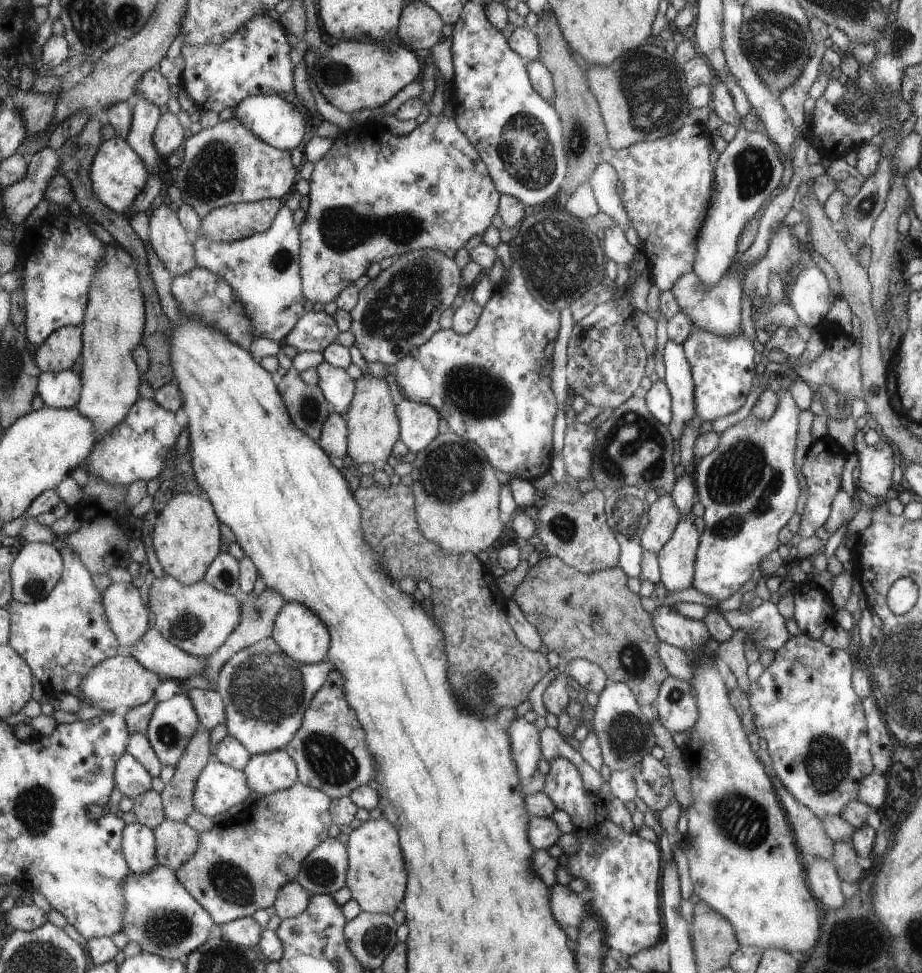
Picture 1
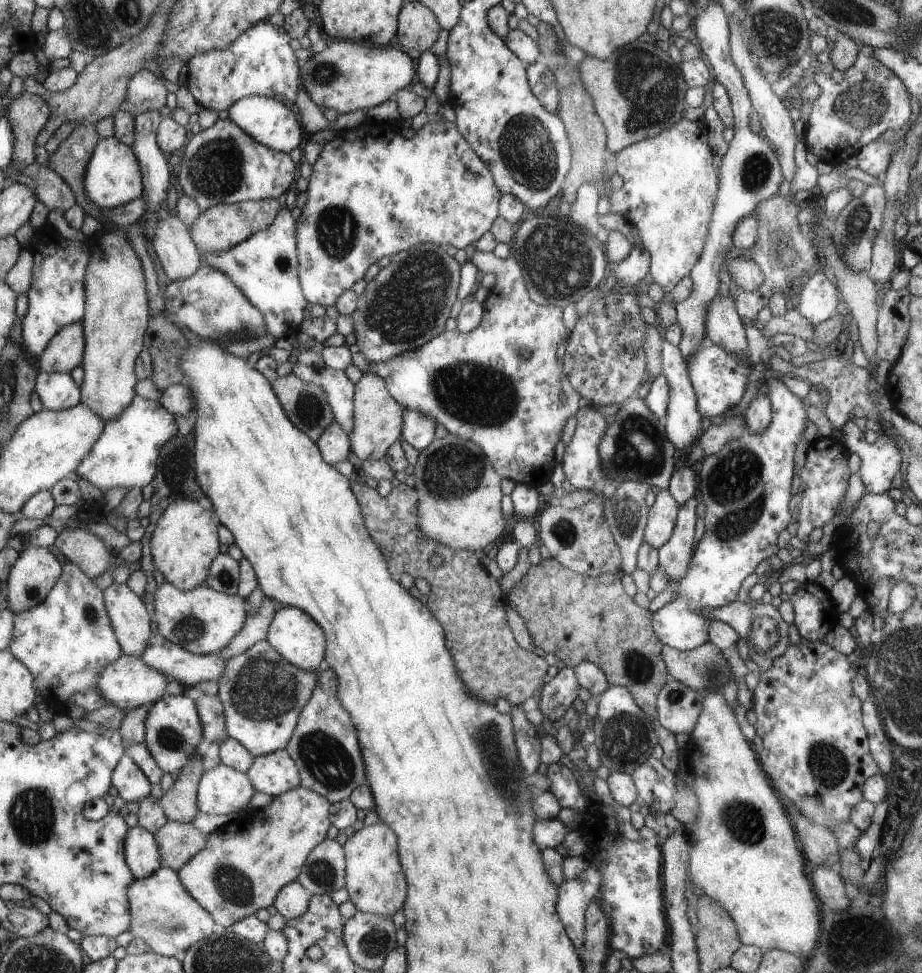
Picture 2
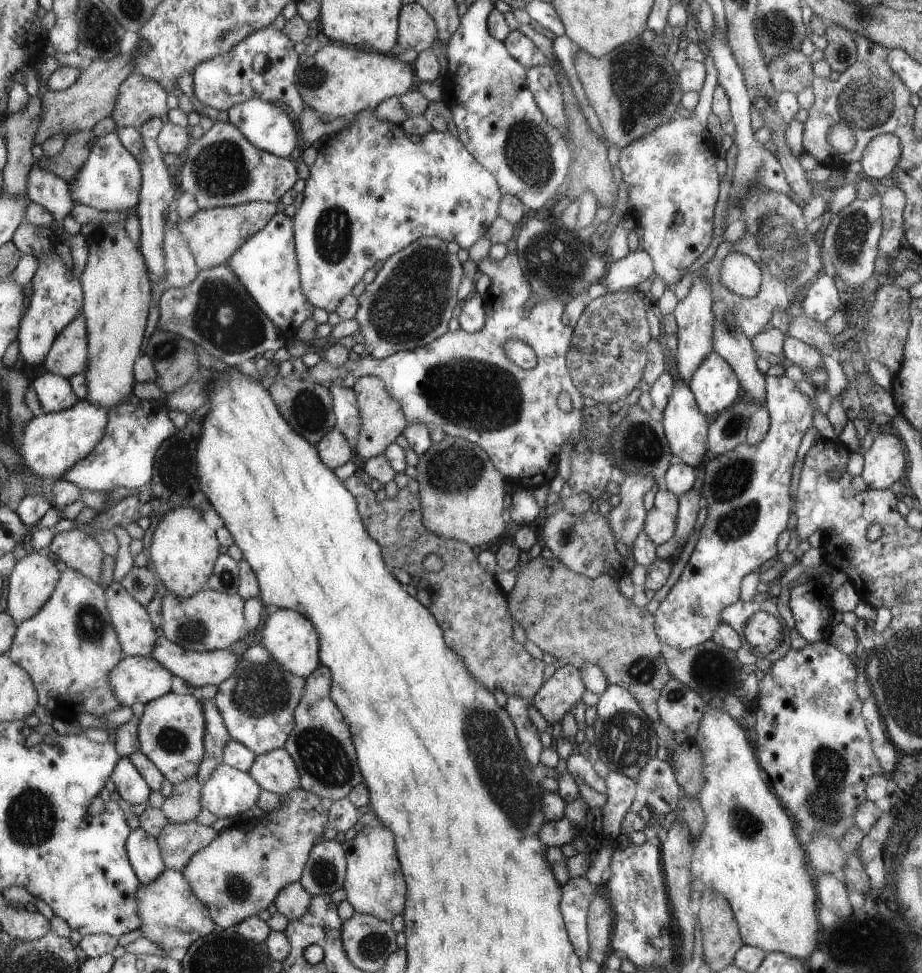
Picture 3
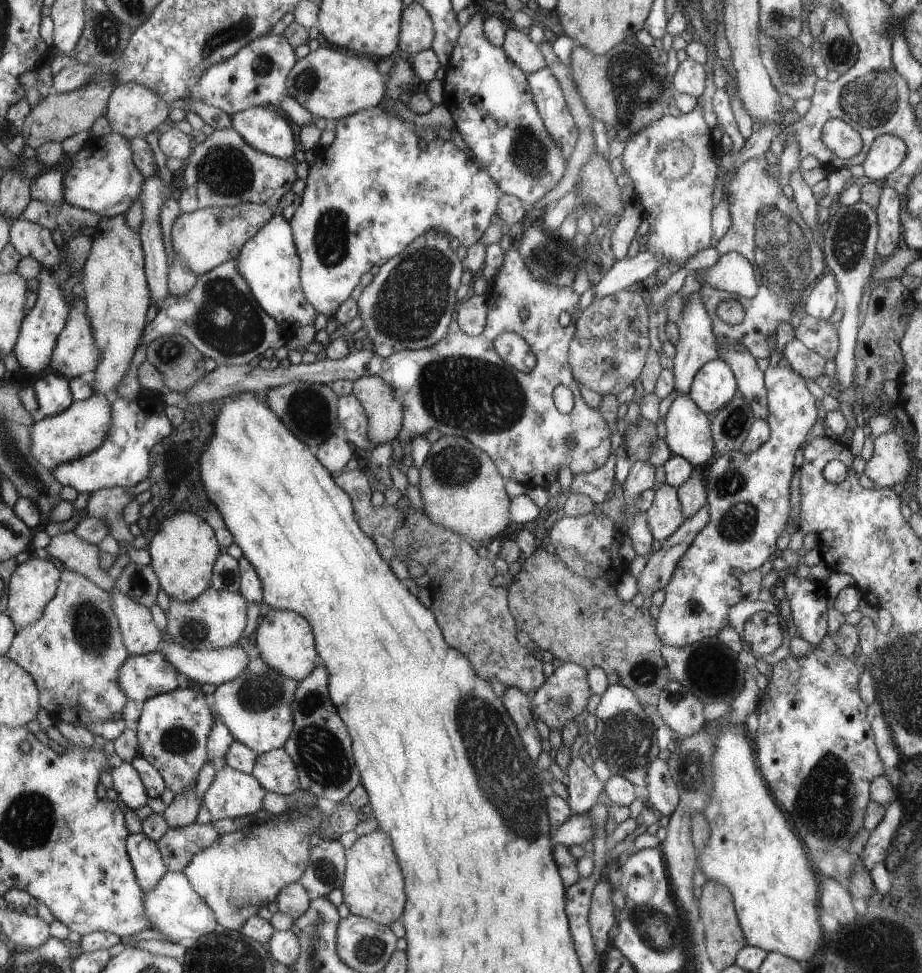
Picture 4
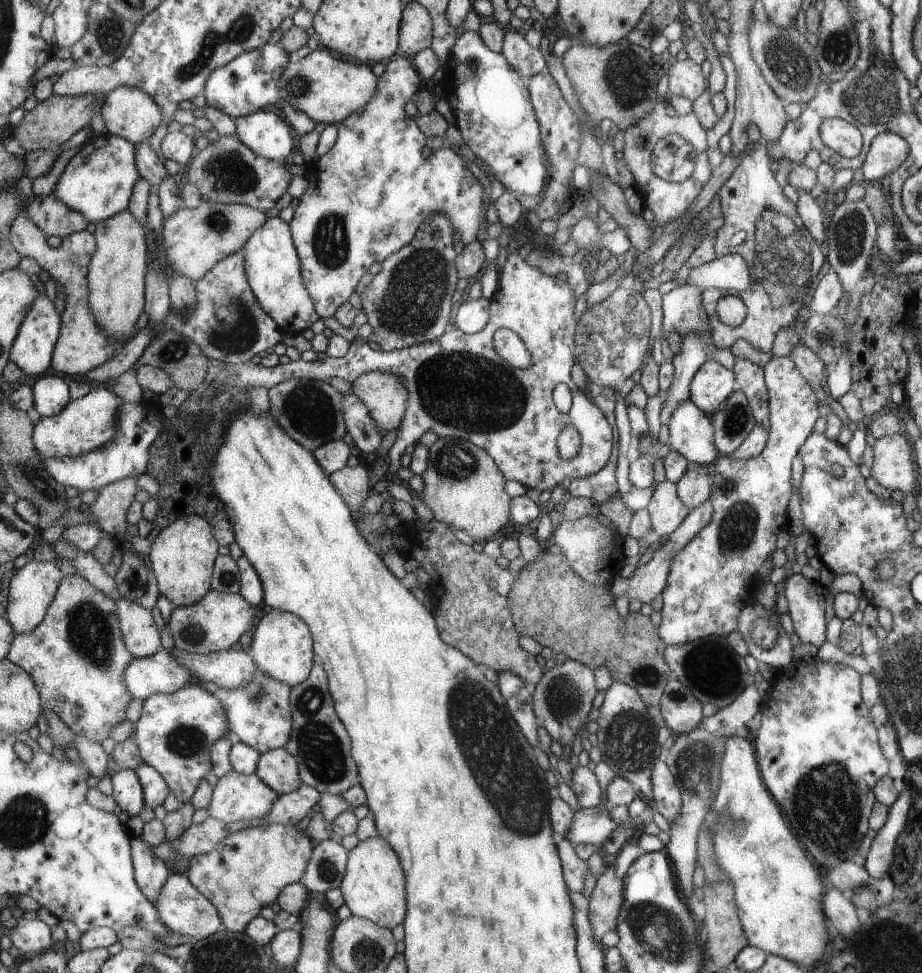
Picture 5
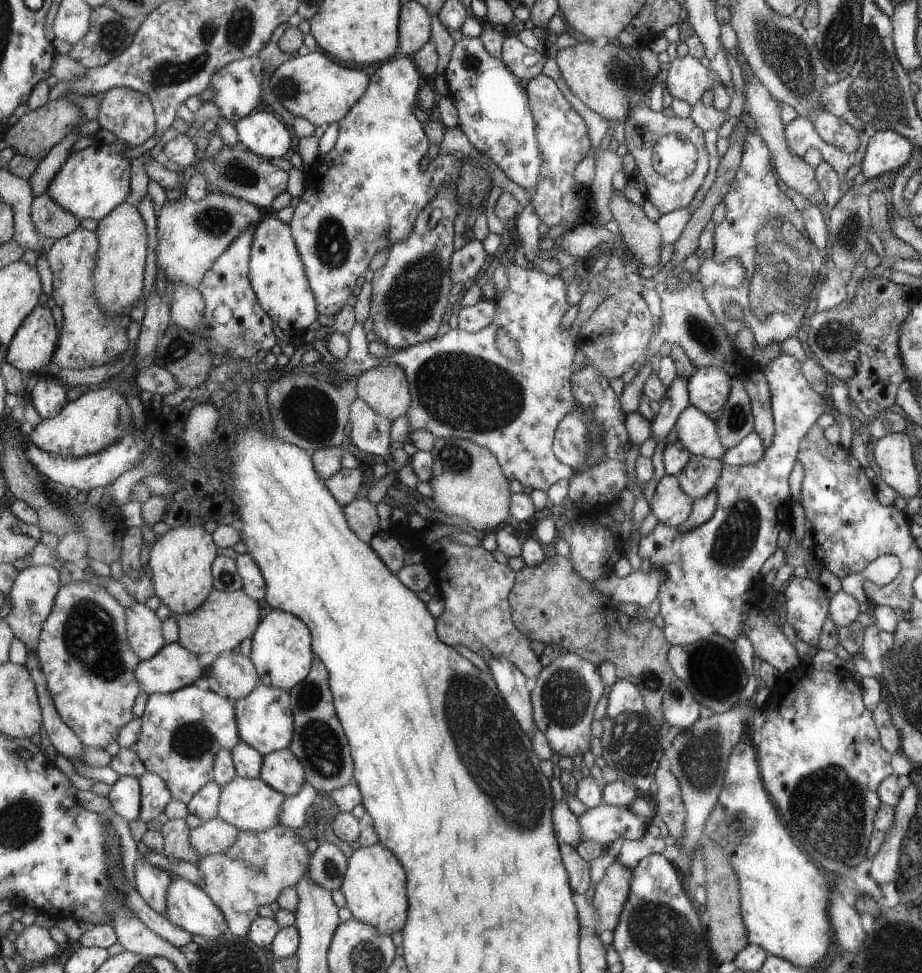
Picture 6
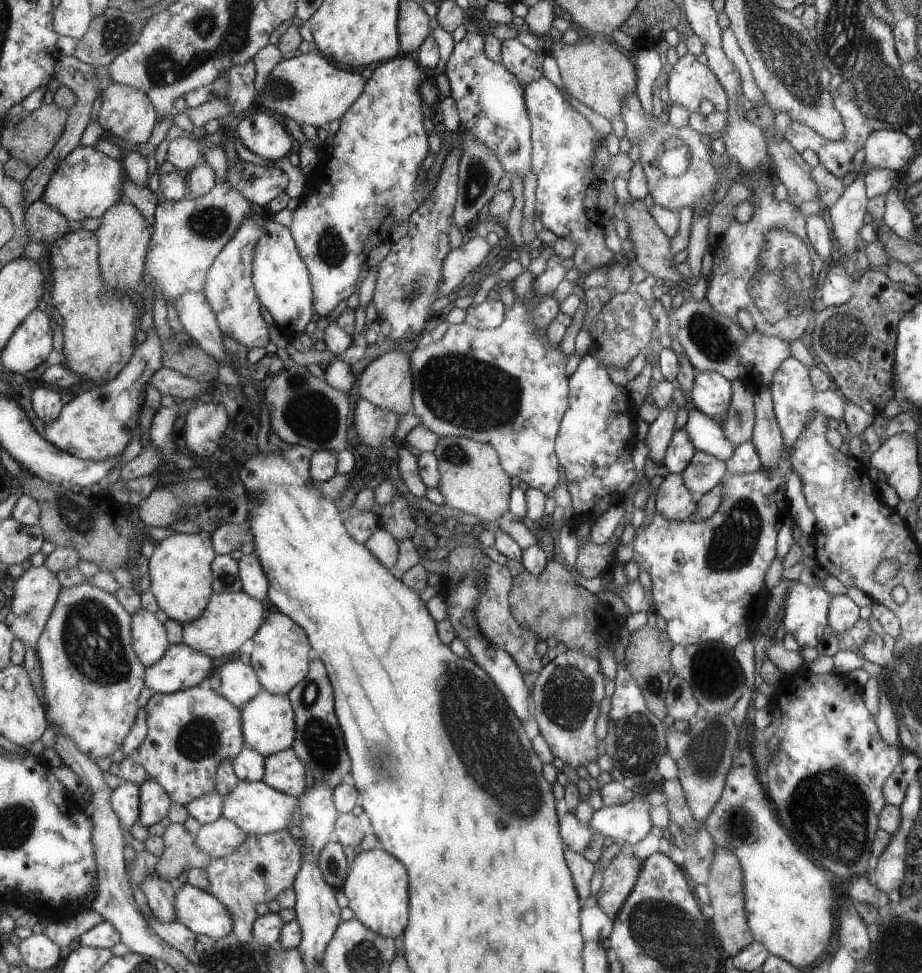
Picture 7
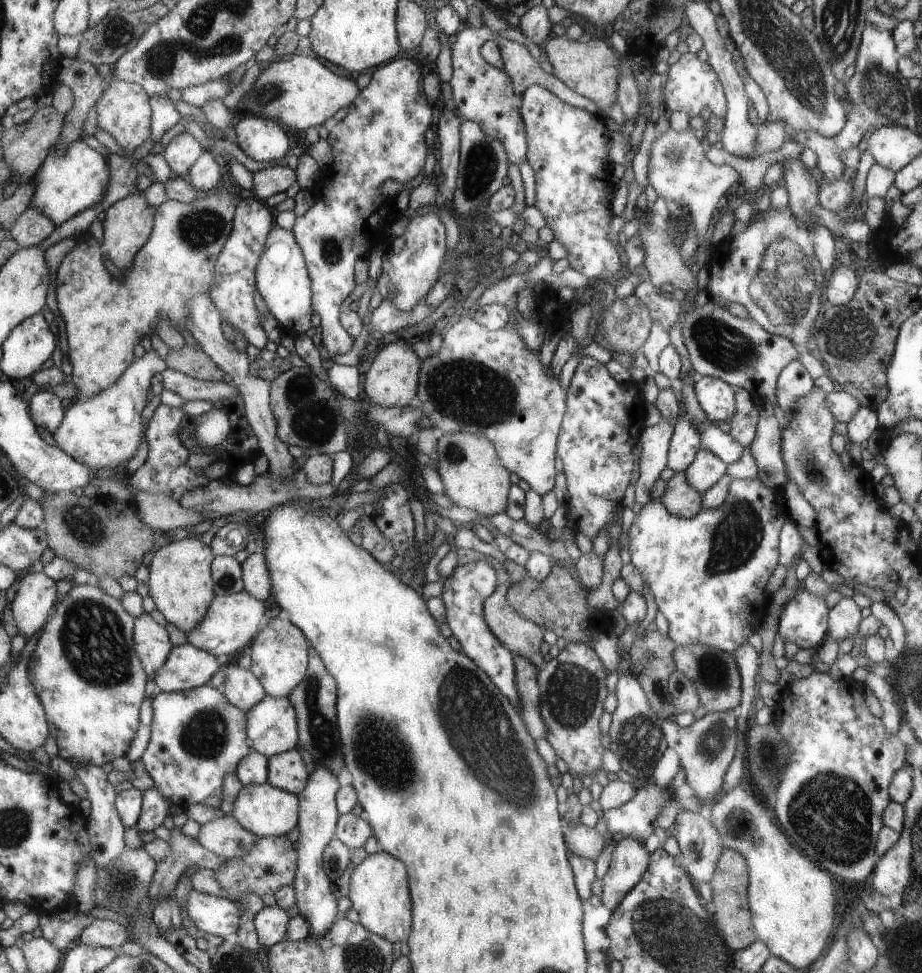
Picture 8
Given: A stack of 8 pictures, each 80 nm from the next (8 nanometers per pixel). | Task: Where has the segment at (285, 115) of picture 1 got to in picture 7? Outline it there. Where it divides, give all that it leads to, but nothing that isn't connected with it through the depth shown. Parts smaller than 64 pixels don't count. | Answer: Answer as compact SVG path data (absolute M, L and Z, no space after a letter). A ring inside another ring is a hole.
M263 111L246 116L238 124L235 135L249 151L268 161L287 157L293 148L293 137L287 127Z

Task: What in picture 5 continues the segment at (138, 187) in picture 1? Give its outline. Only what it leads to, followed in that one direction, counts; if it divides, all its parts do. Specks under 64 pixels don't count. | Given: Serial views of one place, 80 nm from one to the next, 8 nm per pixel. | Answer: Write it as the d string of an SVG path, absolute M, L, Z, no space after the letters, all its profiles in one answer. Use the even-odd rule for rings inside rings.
M111 133L93 136L70 160L54 196L96 224L106 221L130 205L137 181L142 177L136 163L136 144Z

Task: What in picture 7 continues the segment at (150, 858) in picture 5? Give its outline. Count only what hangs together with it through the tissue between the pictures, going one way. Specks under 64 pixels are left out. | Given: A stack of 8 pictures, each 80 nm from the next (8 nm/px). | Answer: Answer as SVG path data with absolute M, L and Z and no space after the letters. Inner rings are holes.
M155 872L145 876L141 890L147 898L148 906L161 922L170 923L177 921L176 915L176 883L170 883L158 877Z

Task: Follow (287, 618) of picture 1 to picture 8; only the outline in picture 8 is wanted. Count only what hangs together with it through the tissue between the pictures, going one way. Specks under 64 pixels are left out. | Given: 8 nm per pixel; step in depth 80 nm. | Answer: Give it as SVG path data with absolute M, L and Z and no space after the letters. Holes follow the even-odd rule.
M266 620L255 636L252 648L251 670L259 678L265 691L276 698L290 697L295 688L307 677L310 669L311 646L307 636L291 620Z

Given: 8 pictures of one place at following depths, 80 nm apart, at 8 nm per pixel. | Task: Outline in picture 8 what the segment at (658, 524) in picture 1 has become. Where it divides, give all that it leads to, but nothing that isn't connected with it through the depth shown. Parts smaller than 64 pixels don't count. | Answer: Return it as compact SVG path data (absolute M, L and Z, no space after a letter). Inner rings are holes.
M684 471L677 472L666 482L665 492L659 497L659 502L671 514L679 518L691 518L702 509L702 494L690 486Z

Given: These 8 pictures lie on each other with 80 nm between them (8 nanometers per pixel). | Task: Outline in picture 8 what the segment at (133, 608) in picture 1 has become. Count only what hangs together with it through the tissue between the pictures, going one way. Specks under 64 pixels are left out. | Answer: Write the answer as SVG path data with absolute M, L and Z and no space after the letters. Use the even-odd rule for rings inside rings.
M143 614L135 618L134 627L135 648L146 668L147 696L145 698L156 697L157 686L155 676L159 670L166 666L167 658L170 658L174 650L173 642L169 640L169 632L165 626L161 626L151 614Z

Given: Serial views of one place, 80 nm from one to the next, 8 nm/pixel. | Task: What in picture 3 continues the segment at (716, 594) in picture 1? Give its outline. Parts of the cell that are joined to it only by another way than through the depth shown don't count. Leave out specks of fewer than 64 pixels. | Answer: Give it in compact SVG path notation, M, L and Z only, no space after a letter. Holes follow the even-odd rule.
M785 373L780 376L765 376L764 387L766 390L764 406L767 409L770 420L769 428L764 439L754 445L747 445L745 442L739 443L732 451L727 451L719 456L705 460L699 469L698 488L701 491L701 495L707 509L706 517L703 526L698 530L699 535L689 559L685 562L685 566L683 566L679 577L671 586L665 598L663 598L659 603L654 614L654 630L658 635L658 638L662 641L662 644L669 645L679 651L685 651L689 647L701 644L713 636L715 628L722 623L720 612L726 606L729 606L739 600L739 580L741 580L742 576L745 576L751 571L755 571L757 566L761 567L761 562L765 563L767 558L773 558L773 556L775 556L775 561L779 560L779 555L777 554L777 550L775 550L775 538L778 538L779 534L785 530L785 526L788 526L787 520L789 520L789 510L791 510L791 502L789 502L789 500L791 500L791 496L789 496L789 482L791 482L791 480L789 480L789 476L791 476L791 466L793 466L793 460L795 460L795 450L797 450L797 447L799 446L799 440L801 440L801 436L804 436L803 432L806 432L807 429L811 428L813 408L809 406L809 398L807 398L805 394L801 394L799 390L795 390L795 384L785 376Z

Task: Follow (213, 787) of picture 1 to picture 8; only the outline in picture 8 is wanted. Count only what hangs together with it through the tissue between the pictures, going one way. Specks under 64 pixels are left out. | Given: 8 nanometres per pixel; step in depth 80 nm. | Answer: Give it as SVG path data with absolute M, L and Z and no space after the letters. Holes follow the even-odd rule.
M270 783L244 785L235 800L233 818L239 820L246 830L258 838L267 836L285 836L297 828L300 820L300 799L290 791L273 787Z

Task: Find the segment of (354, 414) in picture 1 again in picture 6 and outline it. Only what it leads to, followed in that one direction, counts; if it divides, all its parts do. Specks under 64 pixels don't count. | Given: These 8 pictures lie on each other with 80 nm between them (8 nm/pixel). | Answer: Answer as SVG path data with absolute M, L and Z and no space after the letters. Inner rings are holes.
M383 361L360 374L357 384L358 396L391 422L411 408L407 371L400 364Z

